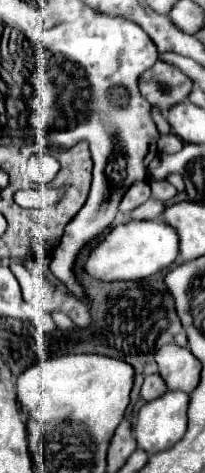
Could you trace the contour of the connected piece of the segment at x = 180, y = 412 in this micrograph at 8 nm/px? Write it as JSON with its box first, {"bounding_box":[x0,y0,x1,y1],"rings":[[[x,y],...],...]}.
{"bounding_box":[134,390,188,454],"rings":[[[168,390],[164,396],[146,402],[134,422],[134,438],[146,454],[172,448],[186,432],[188,394]]]}

